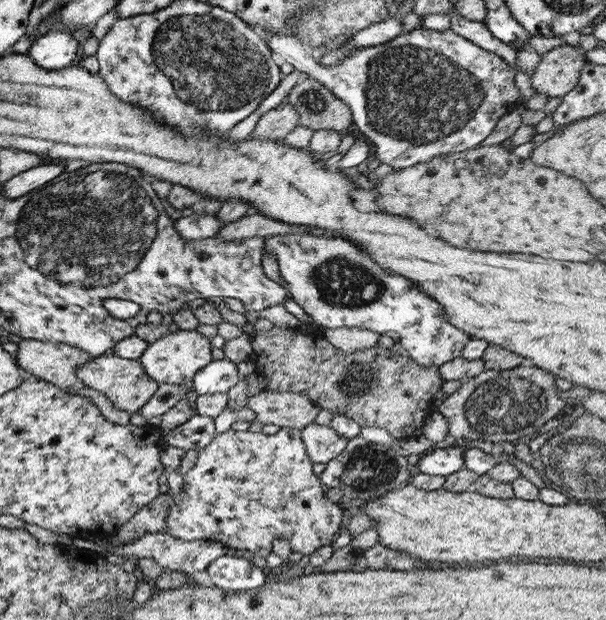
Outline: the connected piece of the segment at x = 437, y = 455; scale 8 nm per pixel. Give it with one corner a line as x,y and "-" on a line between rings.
460,446
445,447
441,449
430,448
420,455
416,464
419,472
431,476
444,476
453,474
462,466
462,449

